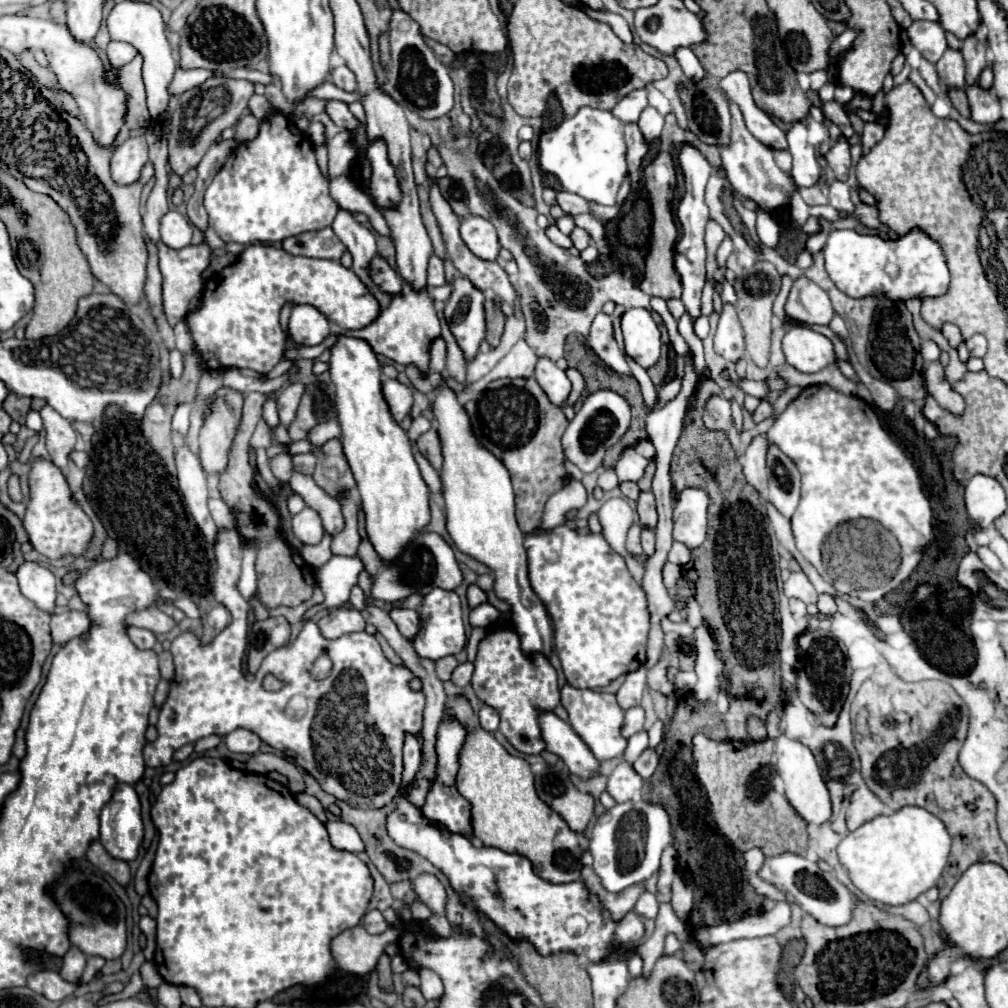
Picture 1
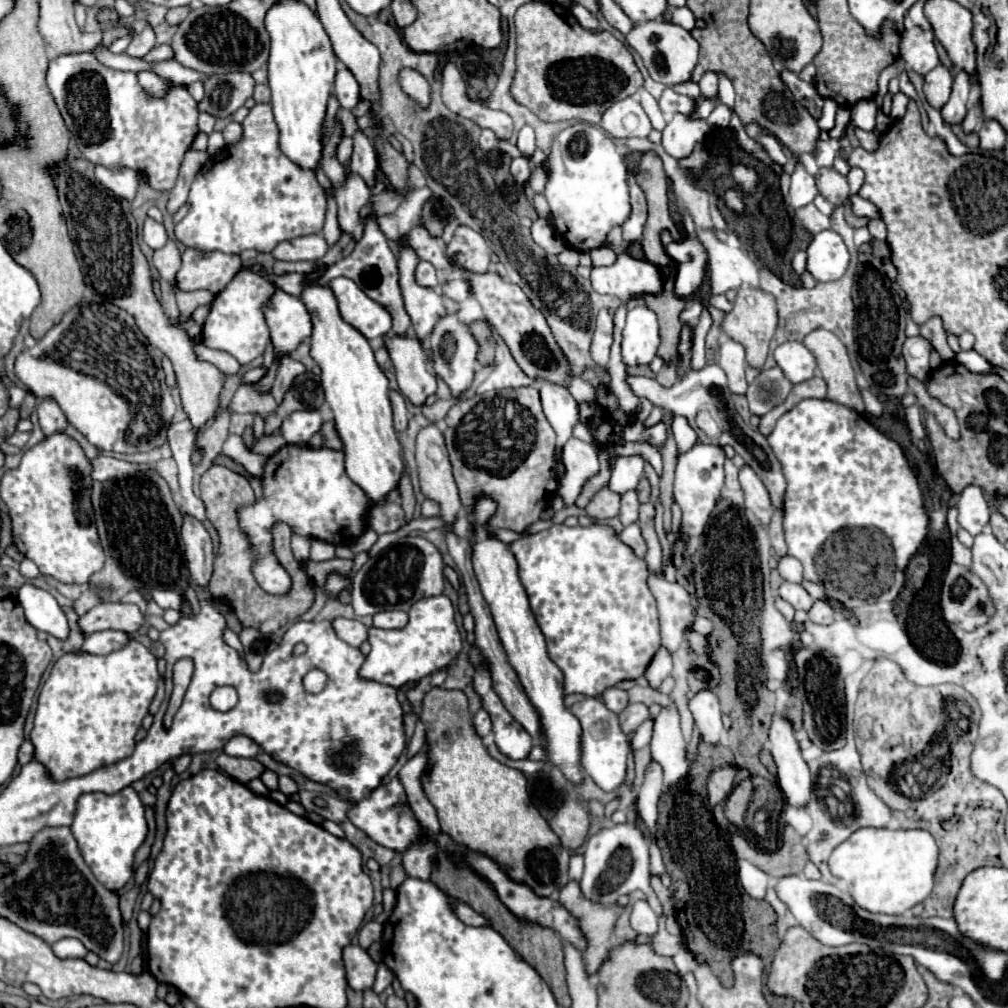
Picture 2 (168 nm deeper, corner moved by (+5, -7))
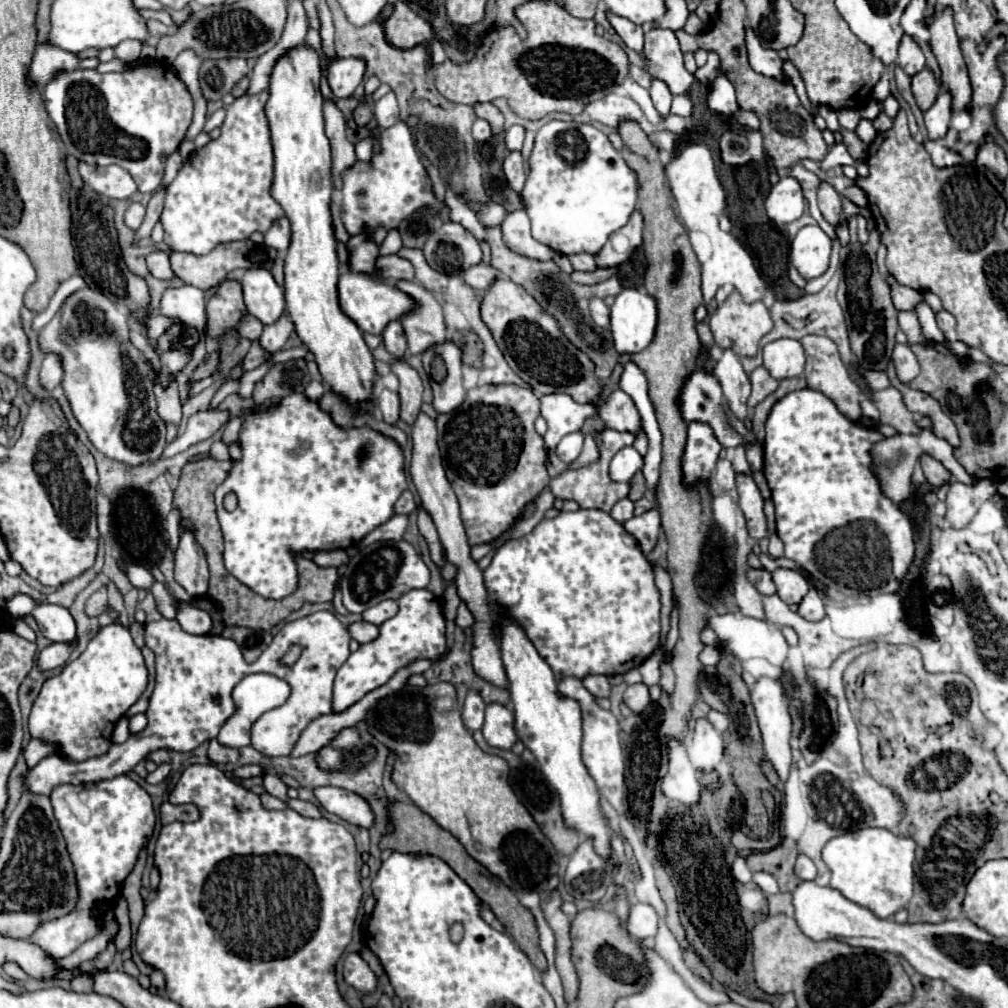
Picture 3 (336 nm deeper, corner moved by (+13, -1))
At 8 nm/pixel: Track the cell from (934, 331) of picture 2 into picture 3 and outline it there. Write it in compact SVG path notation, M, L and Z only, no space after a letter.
M893 275L887 277L887 283L889 283L889 287L891 287L893 303L895 303L895 307L897 307L899 311L909 311L909 309L913 309L919 301L923 301L923 297L921 297L919 291L915 291L915 289L911 289L911 287L905 287L905 285L897 283Z

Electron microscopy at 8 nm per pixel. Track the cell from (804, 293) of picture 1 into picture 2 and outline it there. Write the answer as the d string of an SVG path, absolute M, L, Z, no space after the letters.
M813 329L805 339L805 347L815 355L823 379L827 381L827 399L865 413L861 393L855 383L855 371L841 339L827 329Z

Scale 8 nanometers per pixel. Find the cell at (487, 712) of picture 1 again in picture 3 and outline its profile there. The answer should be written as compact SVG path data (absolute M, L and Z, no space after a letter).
M469 689L467 697L465 697L465 705L461 709L461 717L467 729L477 731L483 725L483 717L485 717L485 707L487 703L483 701L481 693L477 689Z

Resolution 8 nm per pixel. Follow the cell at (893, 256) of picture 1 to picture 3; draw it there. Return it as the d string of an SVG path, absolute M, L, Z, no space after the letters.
M807 225L791 241L791 263L807 281L821 277L829 267L831 247L831 239L819 225Z

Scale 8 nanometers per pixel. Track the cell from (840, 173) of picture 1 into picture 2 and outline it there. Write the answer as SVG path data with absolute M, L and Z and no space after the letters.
M821 167L819 173L815 175L817 179L817 189L819 193L833 205L841 205L841 203L847 203L847 197L849 197L849 183L847 183L847 177L841 175L839 171L835 169L827 169L827 167Z

